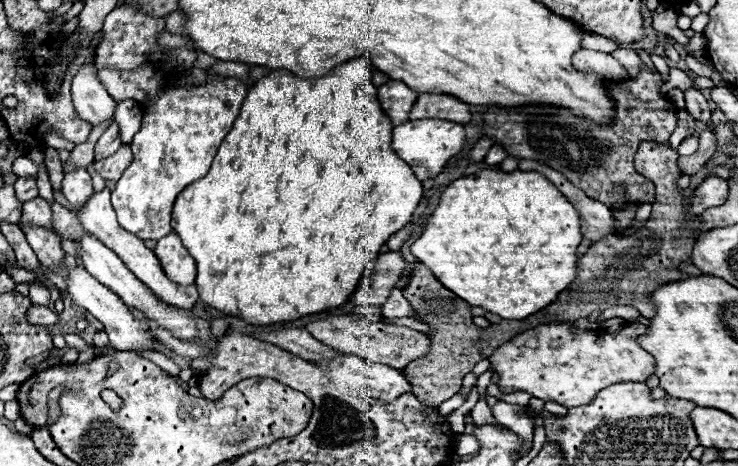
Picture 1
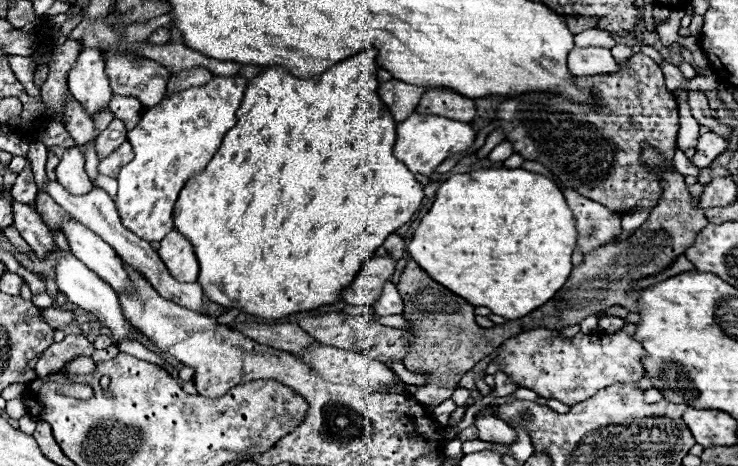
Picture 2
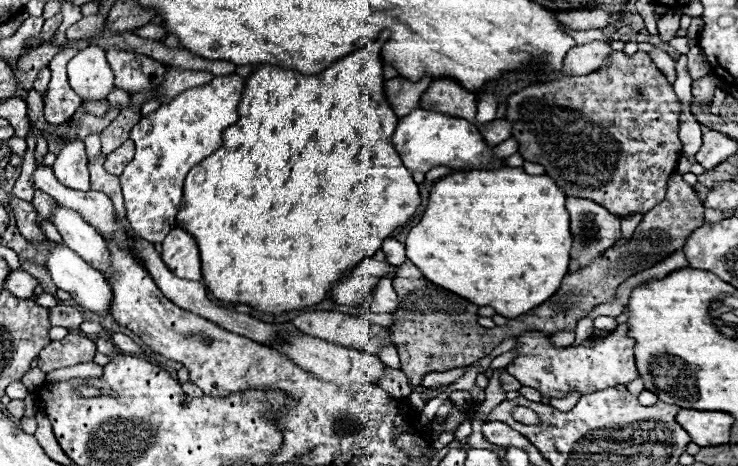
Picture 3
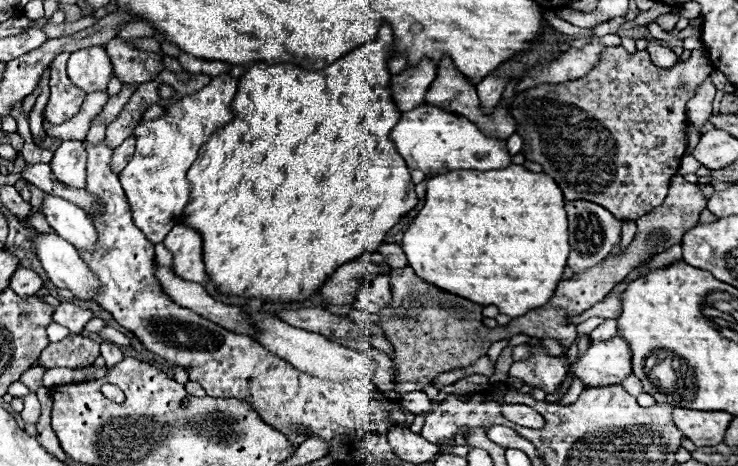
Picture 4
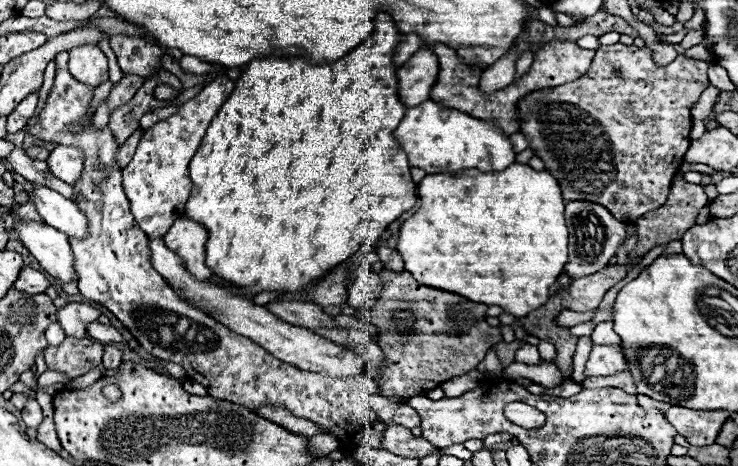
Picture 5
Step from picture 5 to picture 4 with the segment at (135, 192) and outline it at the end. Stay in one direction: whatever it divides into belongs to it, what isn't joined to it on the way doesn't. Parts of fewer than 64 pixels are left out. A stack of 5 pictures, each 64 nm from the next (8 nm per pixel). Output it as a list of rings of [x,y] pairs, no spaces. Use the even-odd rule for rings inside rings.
[[[220,74],[220,76],[212,78],[212,82],[206,88],[167,106],[164,118],[152,120],[152,122],[142,122],[134,128],[134,134],[138,138],[136,152],[134,152],[134,158],[128,162],[128,166],[120,172],[120,182],[122,182],[122,188],[128,196],[134,224],[146,234],[146,238],[150,242],[154,242],[154,244],[162,242],[164,236],[172,230],[172,226],[176,222],[180,222],[182,210],[188,204],[188,194],[190,194],[190,182],[186,180],[186,172],[192,166],[192,162],[196,160],[198,150],[212,136],[212,130],[216,130],[218,124],[222,126],[222,124],[230,122],[230,116],[232,116],[230,100],[234,98],[236,90],[238,90],[238,80],[232,78],[230,74]]]

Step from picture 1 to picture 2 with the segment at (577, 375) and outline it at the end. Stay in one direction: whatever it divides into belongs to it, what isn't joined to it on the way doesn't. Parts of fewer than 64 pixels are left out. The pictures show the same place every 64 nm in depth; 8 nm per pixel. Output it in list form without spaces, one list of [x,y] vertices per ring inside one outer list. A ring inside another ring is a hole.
[[[624,324],[616,334],[576,334],[572,340],[564,340],[558,330],[536,328],[506,340],[498,358],[502,360],[502,372],[506,372],[518,386],[530,388],[542,398],[556,398],[574,406],[594,396],[600,388],[644,378],[640,362],[644,352],[632,338],[636,332],[634,328],[634,324]]]

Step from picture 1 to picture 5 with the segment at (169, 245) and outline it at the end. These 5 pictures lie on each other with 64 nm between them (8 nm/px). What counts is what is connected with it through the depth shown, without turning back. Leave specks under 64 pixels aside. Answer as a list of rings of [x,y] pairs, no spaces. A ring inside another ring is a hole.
[[[180,216],[174,220],[170,226],[168,234],[164,236],[168,248],[172,248],[176,254],[182,256],[184,264],[188,266],[188,272],[196,278],[210,278],[212,268],[206,266],[206,240],[208,240],[208,230],[190,220],[188,216]]]

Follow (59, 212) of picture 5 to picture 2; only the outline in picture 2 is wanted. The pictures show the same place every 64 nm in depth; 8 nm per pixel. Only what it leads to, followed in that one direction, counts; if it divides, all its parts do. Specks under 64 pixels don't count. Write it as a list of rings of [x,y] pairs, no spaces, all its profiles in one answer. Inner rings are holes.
[[[74,218],[62,220],[62,232],[68,238],[70,252],[78,260],[82,260],[92,272],[96,272],[104,282],[108,282],[114,290],[126,290],[130,286],[122,260],[100,236],[84,228]]]

